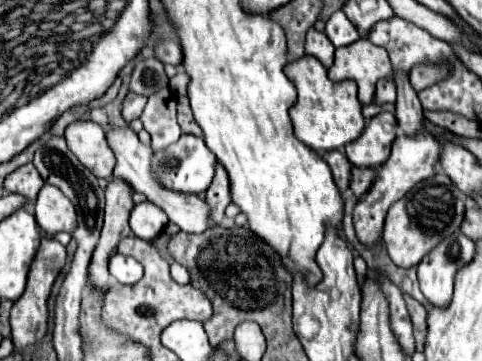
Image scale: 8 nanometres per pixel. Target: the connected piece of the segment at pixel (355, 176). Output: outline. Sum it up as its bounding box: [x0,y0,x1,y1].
[351,167,377,197]

